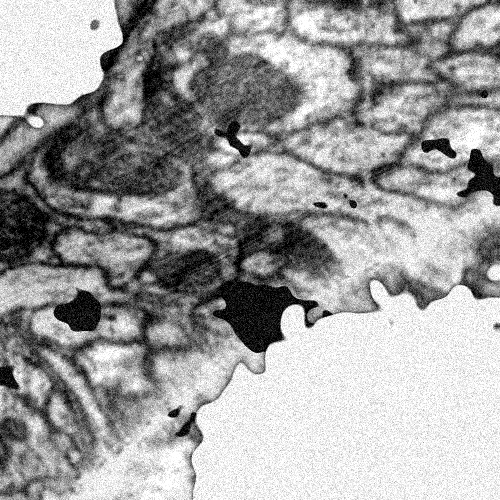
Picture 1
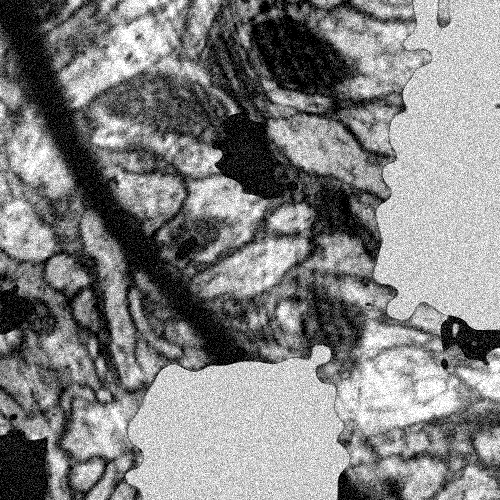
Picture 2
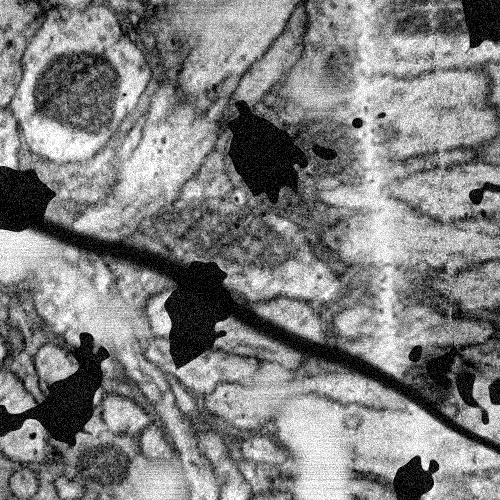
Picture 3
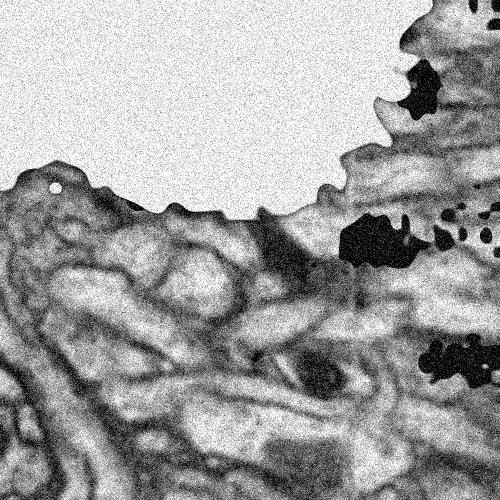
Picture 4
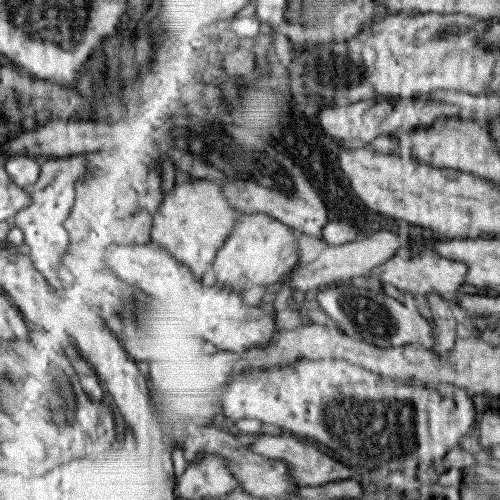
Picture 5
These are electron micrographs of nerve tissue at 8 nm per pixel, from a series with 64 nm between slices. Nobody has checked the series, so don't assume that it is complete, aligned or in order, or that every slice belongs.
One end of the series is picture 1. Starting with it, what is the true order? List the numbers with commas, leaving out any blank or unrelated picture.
1, 2, 3, 4, 5

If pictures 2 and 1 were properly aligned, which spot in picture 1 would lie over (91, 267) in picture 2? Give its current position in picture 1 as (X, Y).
(42, 366)

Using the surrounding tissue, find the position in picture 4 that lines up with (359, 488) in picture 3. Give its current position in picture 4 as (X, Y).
(245, 476)

